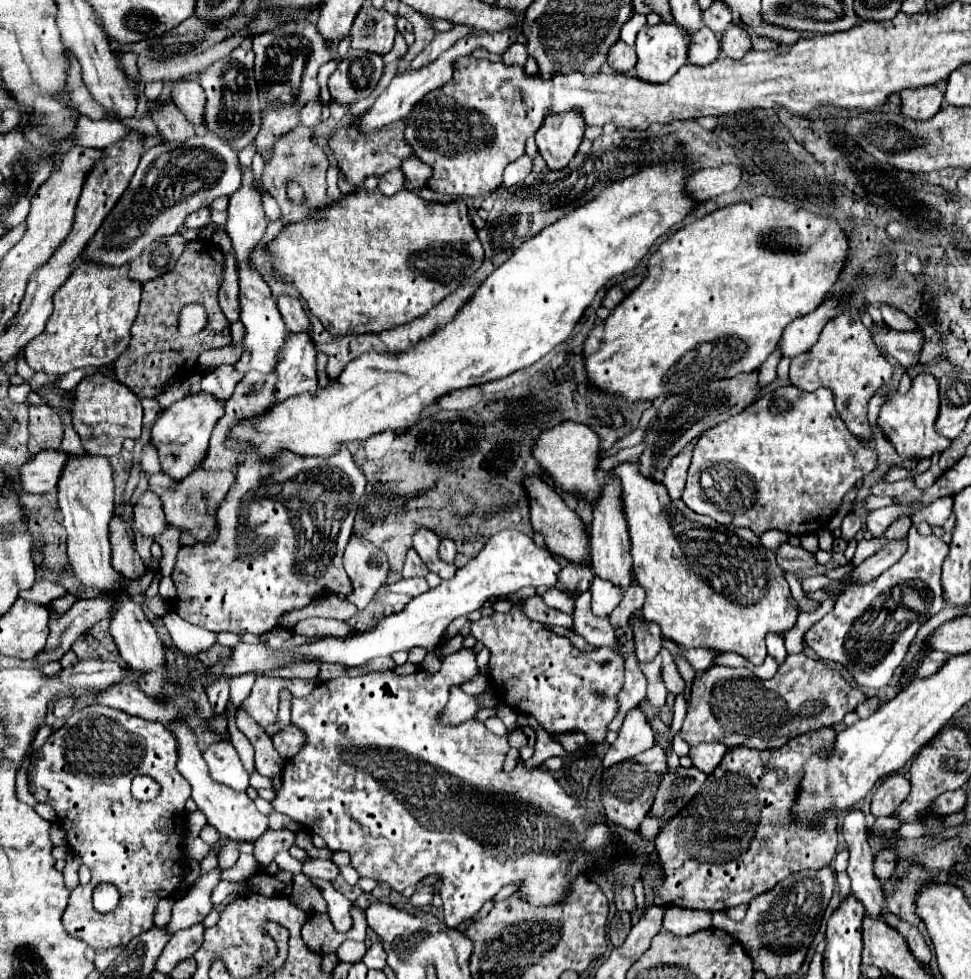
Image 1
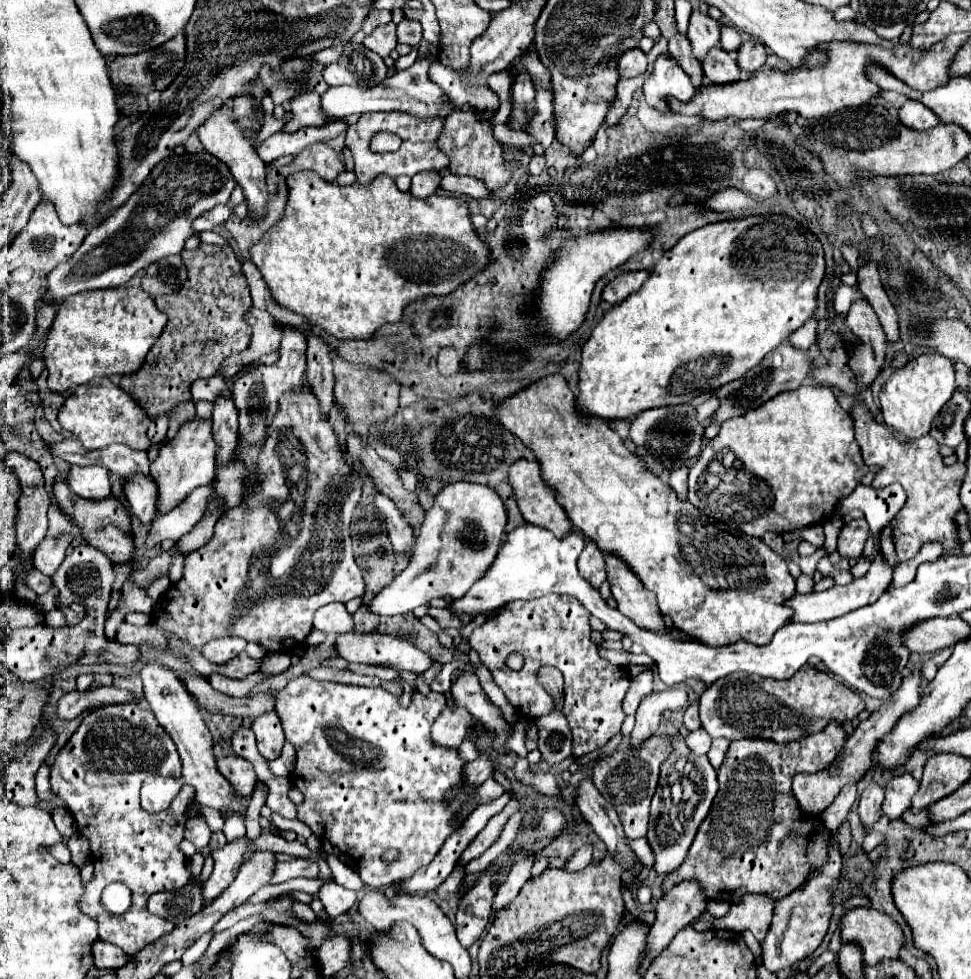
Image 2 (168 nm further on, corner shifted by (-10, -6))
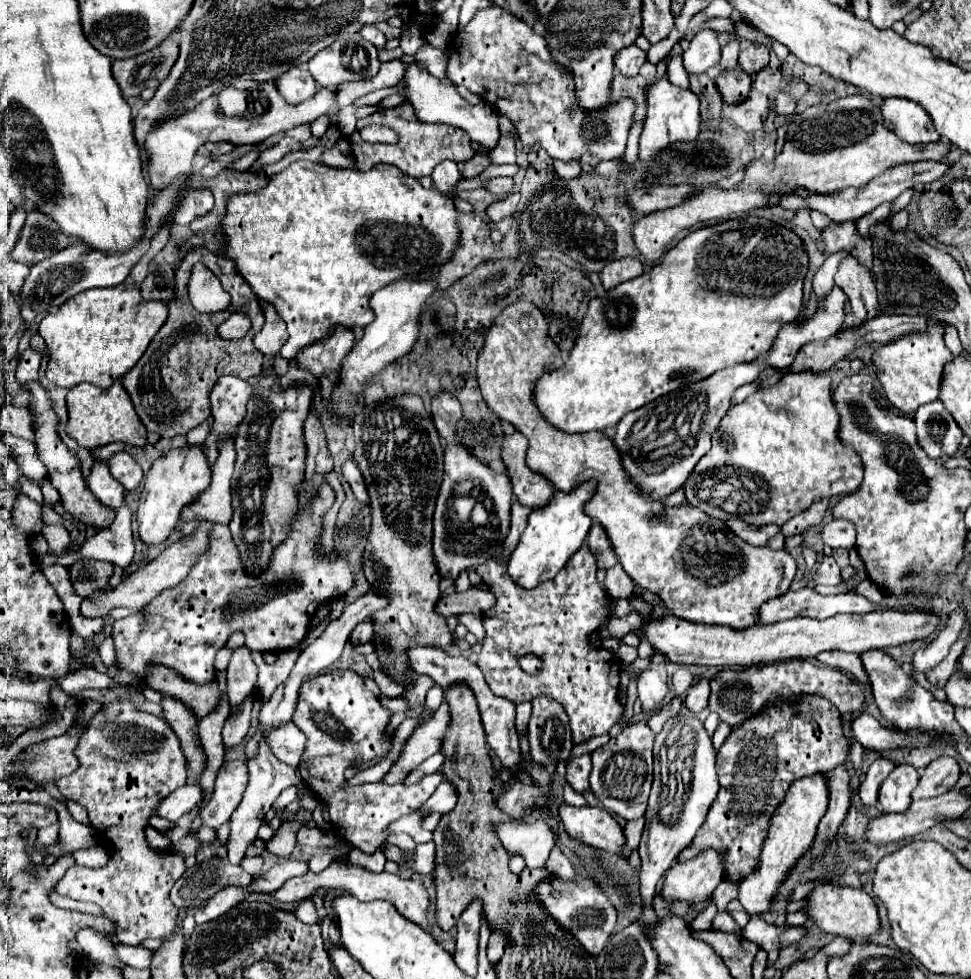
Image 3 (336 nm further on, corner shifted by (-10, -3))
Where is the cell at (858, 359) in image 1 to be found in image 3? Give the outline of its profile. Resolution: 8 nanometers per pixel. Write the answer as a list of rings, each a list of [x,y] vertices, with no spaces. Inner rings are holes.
[[[852,255],[846,257],[836,273],[836,285],[844,289],[852,305],[852,315],[856,319],[874,319],[880,313],[876,285],[866,267],[862,267]]]

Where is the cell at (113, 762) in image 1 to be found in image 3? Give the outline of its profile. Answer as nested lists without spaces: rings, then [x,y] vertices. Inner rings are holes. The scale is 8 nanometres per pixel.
[[[116,699],[102,705],[102,709],[88,719],[88,729],[84,729],[80,735],[74,753],[80,761],[80,767],[76,773],[58,779],[56,785],[66,799],[78,801],[88,811],[92,827],[98,829],[100,841],[112,853],[108,853],[110,859],[102,869],[88,869],[80,865],[68,869],[68,873],[56,885],[56,893],[76,901],[100,905],[104,915],[116,925],[114,937],[124,945],[140,945],[144,939],[170,935],[176,925],[178,909],[172,905],[168,893],[172,885],[186,873],[186,865],[184,857],[178,853],[160,853],[158,849],[152,849],[146,839],[146,827],[150,825],[150,817],[156,815],[160,799],[166,799],[174,789],[186,785],[186,759],[176,733],[162,717],[140,711],[130,699]]]

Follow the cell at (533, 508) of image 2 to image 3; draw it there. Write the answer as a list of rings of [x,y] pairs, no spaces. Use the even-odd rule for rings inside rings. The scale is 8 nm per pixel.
[[[514,433],[512,437],[504,437],[502,445],[502,461],[506,465],[506,473],[512,481],[512,491],[518,501],[530,509],[542,509],[554,495],[554,489],[542,475],[534,473],[526,465],[528,443],[522,433]]]

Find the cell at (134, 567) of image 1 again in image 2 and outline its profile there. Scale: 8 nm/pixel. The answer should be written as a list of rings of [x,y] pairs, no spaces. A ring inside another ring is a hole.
[[[60,480],[54,484],[54,498],[56,498],[56,504],[60,506],[62,514],[72,518],[72,522],[82,530],[82,536],[90,546],[94,546],[94,548],[102,550],[106,556],[110,556],[110,560],[114,564],[124,564],[134,558],[130,512],[116,498],[108,498],[108,500],[100,500],[100,502],[84,500],[68,488],[66,480]]]

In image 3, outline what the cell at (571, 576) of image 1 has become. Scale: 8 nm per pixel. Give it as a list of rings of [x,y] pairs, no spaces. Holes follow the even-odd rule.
[[[598,523],[592,525],[586,543],[588,543],[588,547],[592,549],[592,555],[596,557],[598,569],[604,571],[604,569],[610,569],[614,563],[618,563],[618,559],[616,559],[616,555],[614,555],[614,551],[612,551],[612,545],[608,543],[606,533],[604,533],[604,529],[602,529]]]

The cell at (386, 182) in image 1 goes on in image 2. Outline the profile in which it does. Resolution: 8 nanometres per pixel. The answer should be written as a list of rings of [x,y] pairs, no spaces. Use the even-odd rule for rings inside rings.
[[[418,172],[418,174],[412,178],[410,194],[420,196],[420,198],[432,196],[432,194],[440,188],[442,176],[444,176],[442,172]]]

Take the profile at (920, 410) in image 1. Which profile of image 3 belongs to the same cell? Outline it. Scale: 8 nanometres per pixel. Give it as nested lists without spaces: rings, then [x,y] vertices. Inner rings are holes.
[[[938,321],[928,323],[928,333],[914,333],[900,337],[878,349],[872,355],[876,377],[882,383],[882,389],[888,401],[904,415],[912,415],[920,405],[932,403],[940,395],[940,385],[944,377],[944,367],[952,361],[952,353],[944,345],[944,329]]]

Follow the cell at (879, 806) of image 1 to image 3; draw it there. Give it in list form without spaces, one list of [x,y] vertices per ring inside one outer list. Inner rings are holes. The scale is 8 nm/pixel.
[[[896,765],[880,787],[878,803],[884,813],[904,813],[912,803],[912,791],[918,785],[918,773],[912,765]]]

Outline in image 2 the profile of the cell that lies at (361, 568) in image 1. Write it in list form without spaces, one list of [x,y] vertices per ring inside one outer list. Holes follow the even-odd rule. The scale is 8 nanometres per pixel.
[[[364,604],[360,606],[360,610],[354,612],[354,632],[356,632],[356,634],[376,632],[378,622],[380,622],[380,618],[378,618],[378,616],[372,616],[372,614],[364,608]]]

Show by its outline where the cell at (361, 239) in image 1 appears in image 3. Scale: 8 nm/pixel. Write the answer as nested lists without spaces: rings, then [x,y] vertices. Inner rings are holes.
[[[296,161],[296,163],[292,163],[290,167],[286,167],[278,175],[274,175],[270,179],[268,187],[264,187],[260,193],[230,197],[228,215],[224,217],[224,221],[220,225],[220,233],[224,235],[224,243],[228,245],[224,249],[224,253],[232,261],[236,261],[240,273],[244,275],[244,279],[252,287],[252,291],[260,299],[266,299],[268,303],[272,303],[276,307],[278,315],[286,321],[290,339],[280,349],[280,355],[286,361],[290,361],[300,347],[304,347],[304,345],[308,345],[312,341],[328,337],[332,333],[332,329],[336,329],[340,325],[352,329],[352,327],[366,327],[368,323],[372,323],[372,317],[374,317],[374,313],[370,309],[370,295],[372,293],[382,289],[382,285],[390,285],[392,281],[398,281],[400,277],[408,277],[408,273],[420,273],[424,269],[444,265],[444,261],[448,261],[448,257],[452,257],[452,251],[456,251],[456,245],[460,241],[460,229],[458,229],[458,215],[456,215],[454,197],[444,195],[434,187],[424,189],[418,183],[416,177],[408,177],[408,175],[400,173],[400,169],[396,169],[394,165],[376,165],[370,171],[358,171],[358,169],[332,169],[332,167],[326,167],[322,163],[312,163],[312,161]]]

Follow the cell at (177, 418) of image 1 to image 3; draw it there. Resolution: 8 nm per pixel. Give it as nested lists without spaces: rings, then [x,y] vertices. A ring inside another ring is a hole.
[[[184,445],[178,449],[170,449],[160,459],[156,459],[144,479],[144,491],[138,505],[138,525],[140,537],[146,545],[156,545],[168,539],[174,531],[180,511],[194,497],[198,497],[212,479],[212,465],[208,455],[204,455],[204,445]]]

